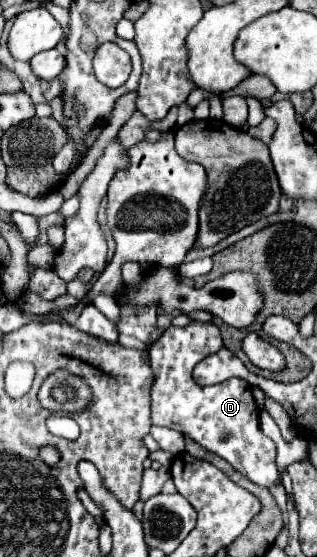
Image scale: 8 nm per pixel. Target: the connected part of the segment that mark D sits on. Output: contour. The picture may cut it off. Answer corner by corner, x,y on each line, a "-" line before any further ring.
191,322
185,328
179,326
169,326
159,338
157,342
151,344
149,348
149,360
151,360
151,368
153,368
153,384
151,384
151,420
155,426
165,426
171,430
177,430
189,438
193,438
197,444
201,444
203,448
219,454
221,458
225,458
235,470
239,470
241,474
245,474
251,482
269,488
271,484
275,484
279,480
277,476
277,464
275,464
275,444
273,440
269,440
265,434
261,434
259,430
259,408
255,404
255,398
251,394
251,386
247,384
247,380
243,378
231,378
225,380
221,384
215,386
197,386
193,382
193,368
195,364
205,358
209,352
215,352
219,346
223,346
221,342
221,332
213,322

